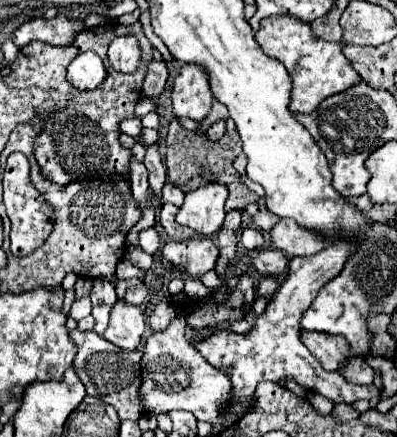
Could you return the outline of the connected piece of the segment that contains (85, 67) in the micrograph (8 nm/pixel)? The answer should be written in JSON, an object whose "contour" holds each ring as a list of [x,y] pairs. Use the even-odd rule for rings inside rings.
{"contour":[[[93,51],[77,55],[67,67],[67,81],[77,89],[95,89],[105,79],[105,67]]]}

